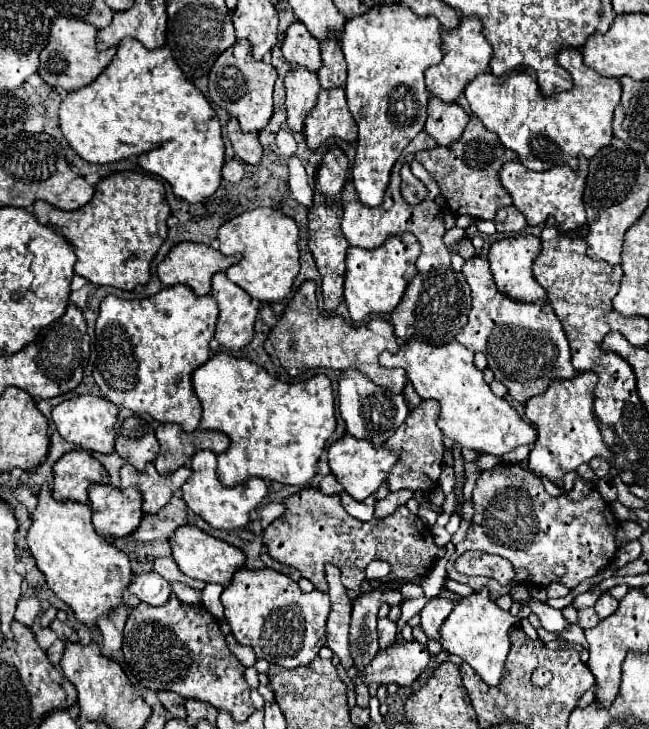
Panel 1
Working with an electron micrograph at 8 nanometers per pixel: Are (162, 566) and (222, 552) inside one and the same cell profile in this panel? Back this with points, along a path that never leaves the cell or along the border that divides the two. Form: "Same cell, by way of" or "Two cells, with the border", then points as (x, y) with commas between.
Two cells, with the border (172, 557), (175, 560), (175, 563), (177, 563), (177, 565), (179, 566), (179, 569), (187, 577), (192, 577), (193, 579), (204, 581), (206, 584)

